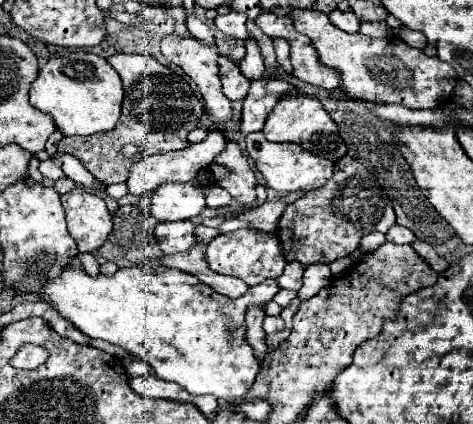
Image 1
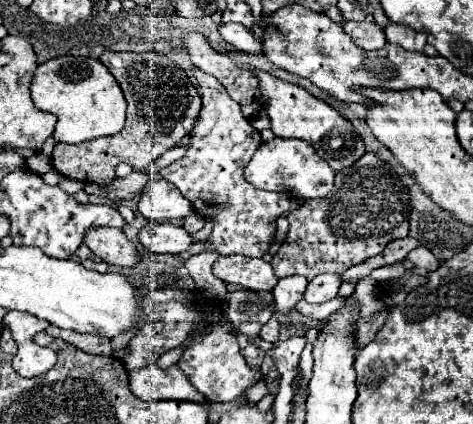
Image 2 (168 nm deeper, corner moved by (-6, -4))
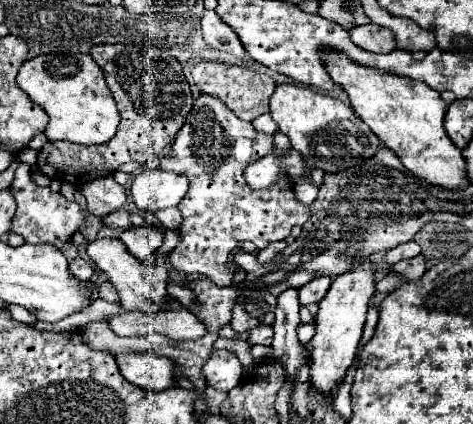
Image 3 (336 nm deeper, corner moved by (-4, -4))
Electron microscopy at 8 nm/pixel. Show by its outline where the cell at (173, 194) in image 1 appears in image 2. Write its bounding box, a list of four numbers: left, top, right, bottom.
[138,179,192,221]

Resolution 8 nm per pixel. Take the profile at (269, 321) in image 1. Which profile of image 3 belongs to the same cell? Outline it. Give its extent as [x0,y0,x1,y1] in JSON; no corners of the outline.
[250,325,272,345]

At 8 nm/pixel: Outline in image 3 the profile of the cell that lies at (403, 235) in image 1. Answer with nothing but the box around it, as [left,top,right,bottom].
[382,241,420,263]

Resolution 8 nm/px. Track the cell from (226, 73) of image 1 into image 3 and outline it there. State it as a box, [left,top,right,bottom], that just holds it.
[192,61,276,121]

